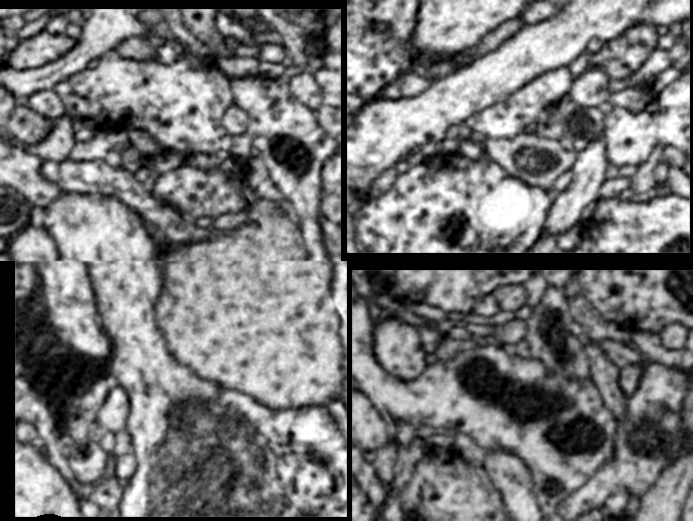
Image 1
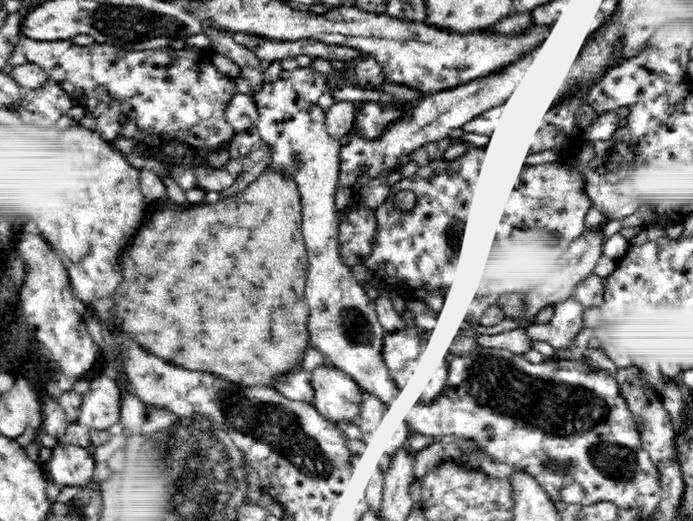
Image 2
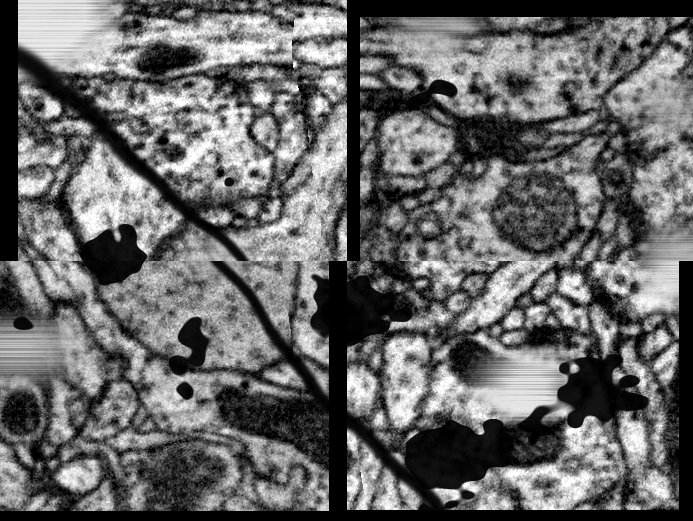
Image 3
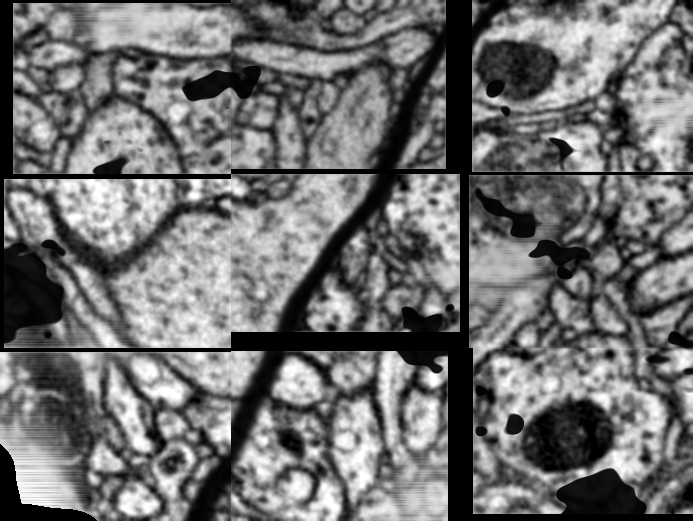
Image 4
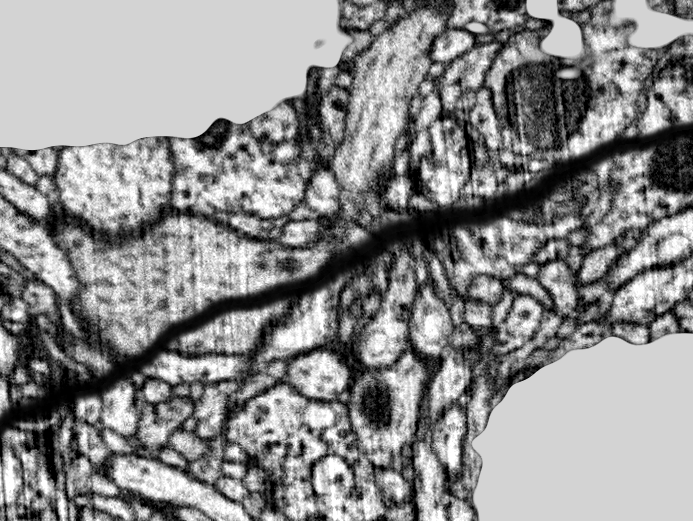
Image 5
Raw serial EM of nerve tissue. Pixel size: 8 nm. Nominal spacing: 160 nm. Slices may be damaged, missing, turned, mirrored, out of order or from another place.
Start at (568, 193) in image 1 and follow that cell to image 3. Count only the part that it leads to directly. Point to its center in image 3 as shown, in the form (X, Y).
(505, 286)

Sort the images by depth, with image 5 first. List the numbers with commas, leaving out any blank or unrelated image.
5, 4, 3, 2, 1

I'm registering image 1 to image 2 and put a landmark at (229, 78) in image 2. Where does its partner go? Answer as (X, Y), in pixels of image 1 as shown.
(228, 82)

